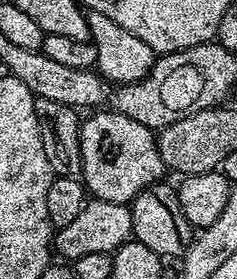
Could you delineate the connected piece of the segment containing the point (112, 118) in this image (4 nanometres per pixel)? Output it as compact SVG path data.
M96 111L85 116L80 126L80 172L85 190L95 200L128 205L146 187L157 184L166 173L162 155L158 151L157 134L138 119L130 119L115 111Z

